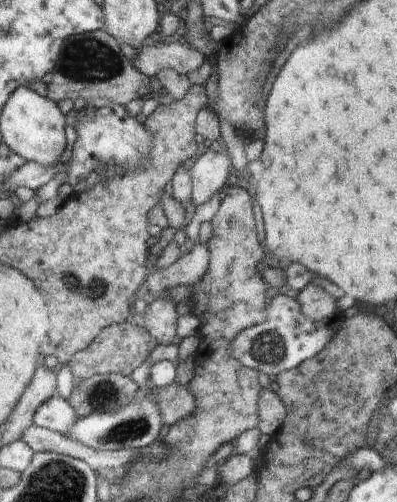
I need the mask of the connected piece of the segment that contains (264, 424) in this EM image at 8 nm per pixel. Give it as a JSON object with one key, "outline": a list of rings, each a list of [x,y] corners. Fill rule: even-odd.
{"outline":[[[275,388],[262,389],[261,397],[259,398],[259,424],[262,434],[273,436],[280,429],[284,428],[287,409],[284,402],[277,394]]]}

